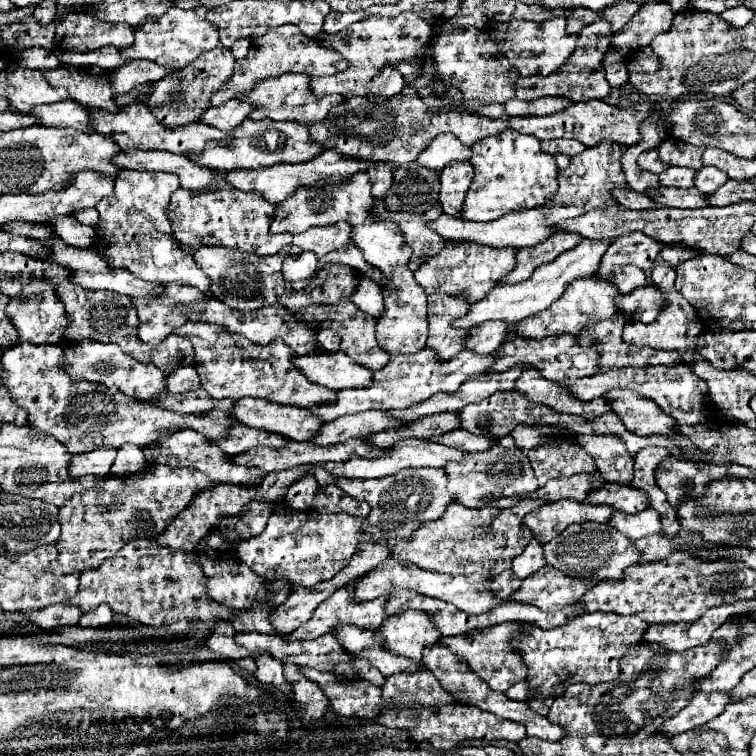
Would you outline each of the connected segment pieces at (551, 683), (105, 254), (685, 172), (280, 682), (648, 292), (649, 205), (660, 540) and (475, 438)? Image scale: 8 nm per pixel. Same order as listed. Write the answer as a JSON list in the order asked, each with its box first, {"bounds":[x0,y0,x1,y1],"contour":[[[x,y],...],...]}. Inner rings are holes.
[{"bounds":[511,613,647,715],"contour":[[[585,613],[573,621],[553,627],[553,629],[527,629],[519,637],[513,637],[511,649],[517,651],[527,665],[529,695],[527,705],[539,713],[547,715],[555,697],[563,695],[571,683],[605,683],[619,677],[619,661],[625,657],[627,649],[643,641],[647,623],[639,617],[617,617],[615,613]]]},{"bounds":[97,169,211,293],"contour":[[[125,169],[115,181],[115,193],[99,201],[99,223],[97,247],[101,249],[103,261],[113,269],[127,269],[137,277],[153,283],[167,281],[189,281],[203,293],[209,293],[211,281],[195,265],[193,257],[183,251],[171,237],[171,225],[167,219],[169,197],[179,189],[179,177],[173,173],[149,173],[149,171],[129,171]]]},{"bounds":[659,167,695,189],"contour":[[[669,167],[667,171],[663,171],[659,175],[659,183],[663,187],[683,187],[683,189],[689,189],[693,187],[693,175],[695,171],[693,169],[687,169],[687,167]]]},{"bounds":[255,657,285,687],"contour":[[[257,657],[257,673],[255,673],[257,681],[259,683],[265,683],[265,685],[271,685],[271,687],[285,687],[285,675],[283,675],[283,663],[281,661],[275,661],[273,657]]]},{"bounds":[615,285,663,323],"contour":[[[647,285],[647,287],[637,287],[635,291],[627,295],[619,295],[615,299],[615,305],[621,313],[625,313],[631,321],[641,321],[641,323],[651,323],[659,315],[663,307],[663,295]]]},{"bounds":[611,187,655,209],"contour":[[[623,187],[621,189],[611,189],[611,195],[613,195],[613,199],[619,205],[623,205],[627,209],[653,209],[655,207],[655,203],[647,195],[635,193],[629,187],[625,187],[625,189]]]},{"bounds":[635,535,673,563],"contour":[[[663,535],[641,537],[641,539],[635,541],[635,547],[641,553],[639,563],[659,561],[661,557],[667,557],[667,553],[673,553],[671,551],[671,541],[667,541],[667,537],[663,537]]]},{"bounds":[427,429,493,451],"contour":[[[453,429],[453,431],[447,431],[439,437],[431,437],[427,441],[433,441],[433,443],[441,443],[441,445],[449,445],[449,447],[457,447],[461,451],[485,451],[493,445],[491,437],[479,437],[479,435],[471,435],[463,429]]]}]

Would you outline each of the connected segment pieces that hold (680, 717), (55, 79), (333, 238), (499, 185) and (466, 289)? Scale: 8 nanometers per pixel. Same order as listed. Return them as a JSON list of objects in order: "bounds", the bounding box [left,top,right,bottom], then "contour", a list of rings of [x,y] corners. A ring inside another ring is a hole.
[{"bounds":[659,693,729,737],"contour":[[[697,693],[691,697],[687,707],[683,707],[675,717],[667,719],[659,727],[659,733],[663,737],[673,737],[699,725],[705,725],[707,721],[715,719],[725,709],[727,703],[729,703],[727,693]]]},{"bounds":[43,65,113,109],"contour":[[[97,65],[77,69],[43,69],[45,79],[53,87],[65,87],[77,103],[101,109],[113,109],[113,93],[109,87],[109,73]]]},{"bounds":[285,223,351,257],"contour":[[[335,223],[335,225],[327,225],[327,227],[311,227],[307,233],[295,235],[293,243],[285,251],[287,253],[313,251],[313,253],[317,253],[317,257],[325,257],[327,253],[351,243],[349,237],[351,235],[349,235],[347,223]]]},{"bounds":[459,129,559,223],"contour":[[[505,129],[495,137],[485,137],[483,141],[477,141],[471,147],[469,161],[475,169],[475,179],[459,213],[459,217],[467,221],[487,223],[511,211],[543,207],[559,187],[559,167],[555,163],[555,157],[539,149],[539,139],[513,129]]]},{"bounds":[415,241,517,303],"contour":[[[469,241],[455,243],[453,247],[453,243],[447,243],[439,255],[433,255],[427,263],[423,263],[415,271],[415,281],[423,289],[427,289],[427,295],[431,293],[443,293],[443,295],[453,295],[453,297],[461,295],[469,303],[475,303],[483,299],[495,287],[495,281],[499,281],[503,273],[511,271],[511,265],[515,265],[515,253],[517,249],[511,249],[511,247],[495,249],[495,247],[475,245]]]}]

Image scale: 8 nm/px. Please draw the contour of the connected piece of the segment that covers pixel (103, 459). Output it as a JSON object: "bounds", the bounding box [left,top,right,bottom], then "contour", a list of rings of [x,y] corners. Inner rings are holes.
{"bounds":[69,449,115,479],"contour":[[[95,449],[91,453],[81,453],[79,457],[71,457],[69,461],[69,477],[81,479],[85,475],[105,477],[115,461],[115,449]]]}

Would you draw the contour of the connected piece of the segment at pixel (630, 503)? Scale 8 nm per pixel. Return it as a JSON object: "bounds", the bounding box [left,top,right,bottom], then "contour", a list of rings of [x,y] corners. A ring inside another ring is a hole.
{"bounds":[585,483,647,513],"contour":[[[605,483],[597,489],[591,489],[585,497],[585,503],[591,505],[609,505],[615,511],[623,513],[639,513],[647,509],[647,497],[639,493],[639,489],[625,487],[625,485],[615,485],[615,483]]]}

